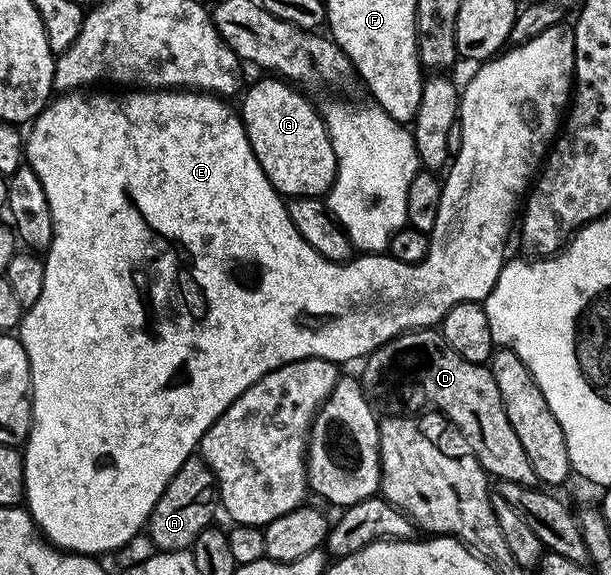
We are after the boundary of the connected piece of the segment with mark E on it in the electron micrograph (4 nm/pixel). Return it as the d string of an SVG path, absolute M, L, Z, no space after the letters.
M558 25L551 29L543 29L543 33L539 33L539 37L531 37L531 41L518 43L510 46L508 49L502 50L496 57L482 62L480 66L478 66L481 68L470 77L469 84L463 87L461 91L461 109L459 112L461 148L457 155L452 156L451 162L447 168L447 174L449 174L449 176L444 176L441 185L439 213L435 217L435 229L428 232L429 254L419 263L404 263L403 261L394 259L393 256L388 253L361 253L344 263L334 263L332 259L324 259L319 252L315 249L311 249L311 245L307 245L307 241L303 241L299 229L295 229L295 225L291 225L291 217L289 216L289 208L286 200L274 189L271 185L271 181L263 173L263 169L251 149L251 141L247 137L240 114L238 114L234 108L232 111L232 109L225 104L228 102L226 102L224 98L203 91L191 91L188 89L162 89L160 91L129 89L124 92L126 95L123 96L122 99L117 95L108 95L107 92L101 91L105 89L82 89L80 91L58 94L56 98L46 106L45 110L42 111L36 119L32 120L31 126L28 128L30 131L27 131L25 141L25 163L39 177L39 181L43 181L43 193L47 193L47 205L51 205L51 217L53 218L53 240L51 241L49 250L44 252L43 255L45 260L43 293L39 293L39 301L35 301L35 305L31 305L26 310L19 328L19 338L29 358L29 390L33 401L33 424L23 444L23 458L25 460L25 464L23 465L23 477L25 478L23 503L29 512L29 516L37 523L41 534L44 535L54 547L60 547L63 551L72 551L75 555L102 557L101 555L107 554L108 551L110 551L110 553L120 551L123 545L127 545L127 541L131 541L136 535L142 534L143 528L149 522L151 509L155 509L155 501L159 501L159 497L165 492L167 485L171 481L171 477L175 477L175 473L183 465L183 461L187 461L194 452L198 450L201 438L205 435L205 430L210 427L248 387L255 385L255 381L259 381L267 373L271 373L291 361L299 361L300 359L329 359L332 363L338 365L344 365L348 359L359 358L358 360L360 360L362 357L370 355L375 348L383 346L389 339L394 339L394 337L400 335L402 331L436 328L438 324L440 324L441 318L455 305L459 305L460 303L481 303L484 301L491 293L491 289L495 289L495 281L499 281L499 273L503 270L507 262L505 246L509 243L509 230L511 230L512 227L514 230L515 220L518 218L519 208L523 203L523 196L530 190L535 176L540 172L551 150L551 144L556 140L559 134L559 128L563 123L563 116L567 111L567 104L571 99L574 61L575 45L573 44L573 32L568 26Z

